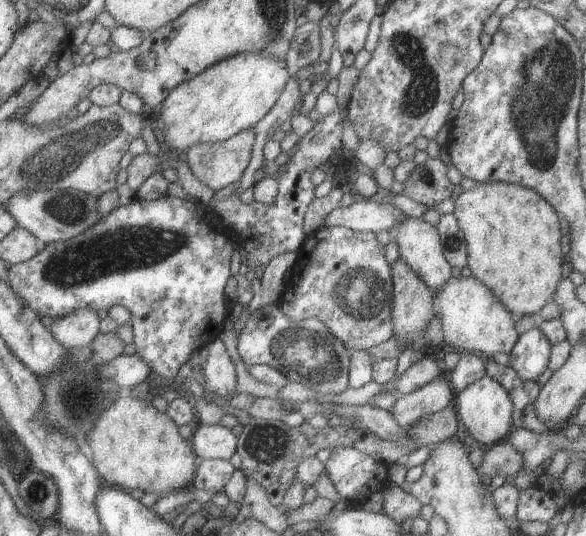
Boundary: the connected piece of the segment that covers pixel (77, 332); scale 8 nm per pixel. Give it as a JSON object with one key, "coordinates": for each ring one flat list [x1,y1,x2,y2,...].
{"coordinates":[[76,308,68,314,56,317,49,328,58,342,67,349,87,347,101,331,101,319,95,310]]}

